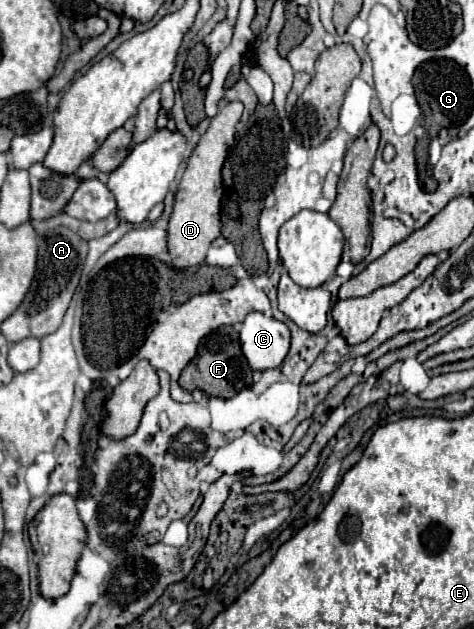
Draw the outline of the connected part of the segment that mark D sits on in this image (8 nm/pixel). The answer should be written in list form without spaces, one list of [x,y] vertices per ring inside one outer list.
[[[231,102],[223,106],[211,120],[209,130],[199,138],[191,156],[187,158],[185,170],[177,182],[175,202],[167,226],[167,248],[173,268],[187,270],[203,264],[209,244],[221,236],[221,220],[219,220],[219,206],[223,196],[221,168],[227,156],[227,148],[235,138],[235,124],[239,122],[241,112],[243,112],[241,102]]]

